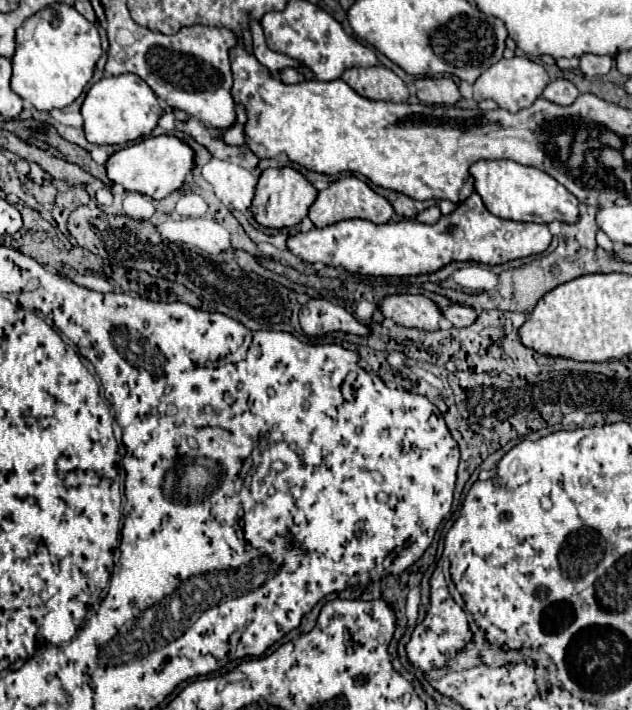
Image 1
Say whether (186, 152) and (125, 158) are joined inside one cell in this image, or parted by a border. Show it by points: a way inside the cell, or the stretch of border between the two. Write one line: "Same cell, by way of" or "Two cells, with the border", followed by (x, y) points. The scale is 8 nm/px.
Same cell, by way of (155, 163)

